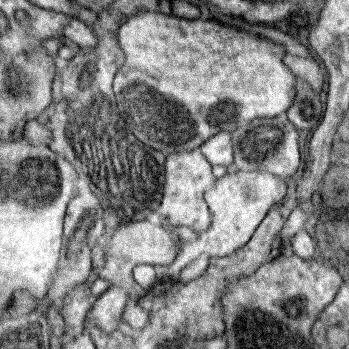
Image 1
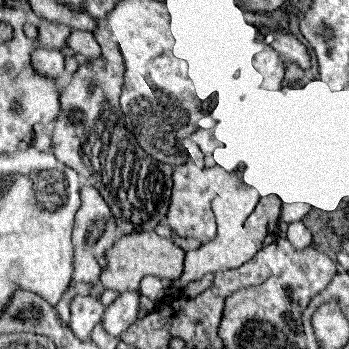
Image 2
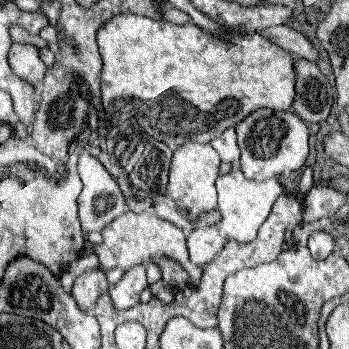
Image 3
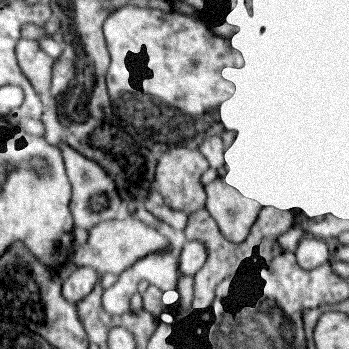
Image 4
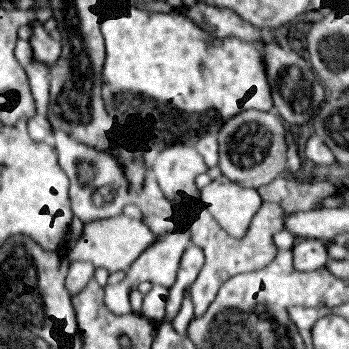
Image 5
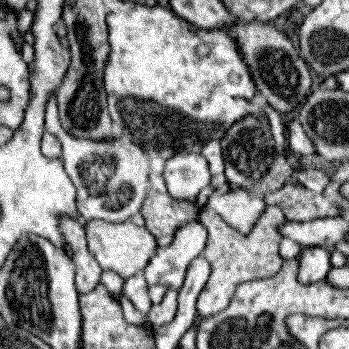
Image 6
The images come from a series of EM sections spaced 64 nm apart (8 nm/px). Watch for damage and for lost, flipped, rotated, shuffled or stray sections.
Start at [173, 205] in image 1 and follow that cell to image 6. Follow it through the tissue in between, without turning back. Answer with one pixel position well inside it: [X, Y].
[185, 174]

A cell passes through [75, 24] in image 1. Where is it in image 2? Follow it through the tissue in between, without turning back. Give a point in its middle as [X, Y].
[84, 42]

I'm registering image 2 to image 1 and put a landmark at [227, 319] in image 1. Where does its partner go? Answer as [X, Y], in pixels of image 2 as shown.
[235, 331]

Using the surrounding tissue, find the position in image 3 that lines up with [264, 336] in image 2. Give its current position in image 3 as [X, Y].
[266, 317]

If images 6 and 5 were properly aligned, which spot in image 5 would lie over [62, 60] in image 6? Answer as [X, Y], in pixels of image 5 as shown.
[53, 52]

